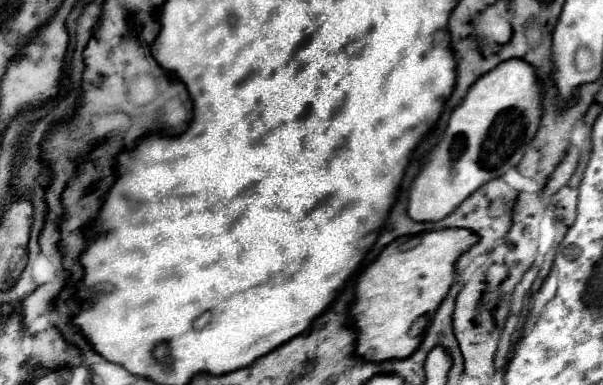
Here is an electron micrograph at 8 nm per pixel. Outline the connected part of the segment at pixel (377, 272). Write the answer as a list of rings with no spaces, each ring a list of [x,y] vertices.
[[[441,229],[431,233],[421,233],[413,237],[399,237],[393,243],[389,243],[381,255],[363,271],[363,275],[357,279],[357,295],[349,311],[349,321],[353,323],[353,329],[357,333],[357,347],[355,355],[363,361],[381,363],[389,359],[405,359],[409,357],[419,343],[423,341],[421,333],[415,333],[415,323],[423,317],[429,321],[435,313],[435,309],[441,305],[443,297],[447,295],[453,277],[455,277],[455,261],[457,257],[467,251],[477,237],[467,229]]]

